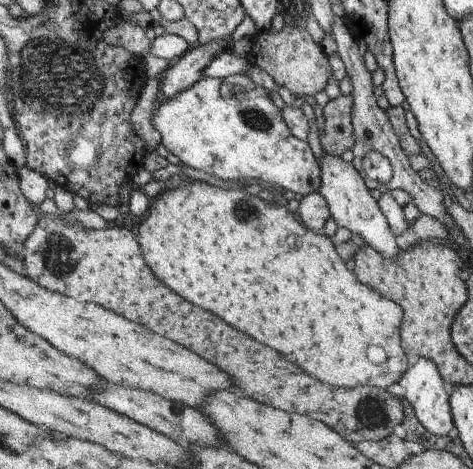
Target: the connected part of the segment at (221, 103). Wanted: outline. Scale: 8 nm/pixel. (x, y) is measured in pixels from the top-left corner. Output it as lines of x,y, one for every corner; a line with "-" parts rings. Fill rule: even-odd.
245,75
238,76
226,76
226,78
216,78
216,77
202,77
195,84
192,84
190,88
174,94
171,98
165,101
159,101
156,110
152,112
152,120
150,120
152,128
158,132
161,140
161,144
170,155
176,156
178,158
178,163
180,165
185,165
187,167
202,170
206,174
212,174
212,176
218,177
222,180
261,180
262,182
269,183
273,187
280,187
283,190
290,190
295,194
299,194
304,197
309,193
316,193
320,186
320,168
318,168
318,162
312,155
312,152
307,144
307,142
302,142
302,140
296,139
288,130
288,126
284,123
282,119
281,110
278,110
276,106
272,103
267,93
252,83
252,80

